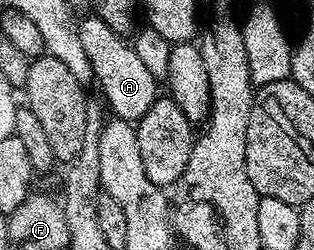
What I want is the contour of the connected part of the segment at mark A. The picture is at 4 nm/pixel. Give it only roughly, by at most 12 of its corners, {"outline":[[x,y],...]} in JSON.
{"outline":[[82,19],[80,42],[103,101],[136,122],[159,93],[133,45],[103,20]]}

